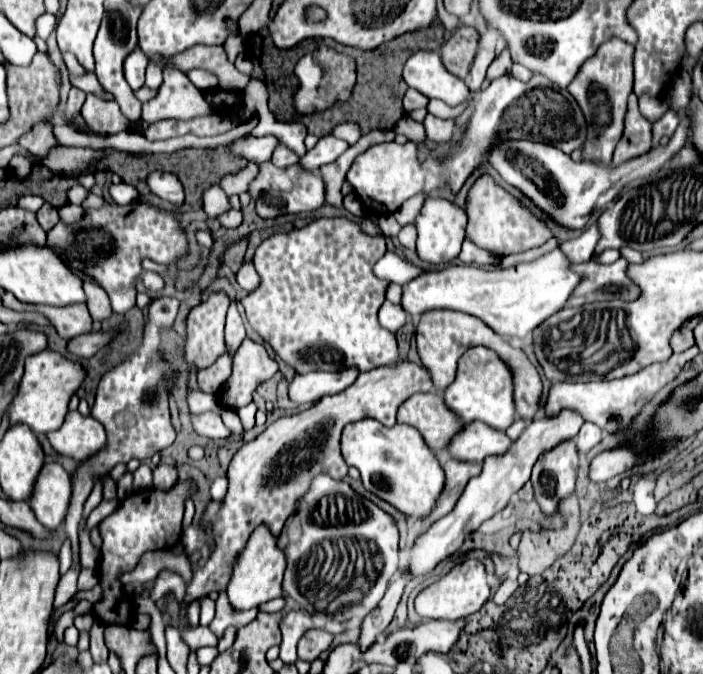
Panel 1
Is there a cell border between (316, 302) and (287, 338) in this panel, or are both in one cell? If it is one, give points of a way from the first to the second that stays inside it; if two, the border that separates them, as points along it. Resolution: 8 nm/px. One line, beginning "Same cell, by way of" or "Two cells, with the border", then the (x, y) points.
Same cell, by way of (295, 333)

